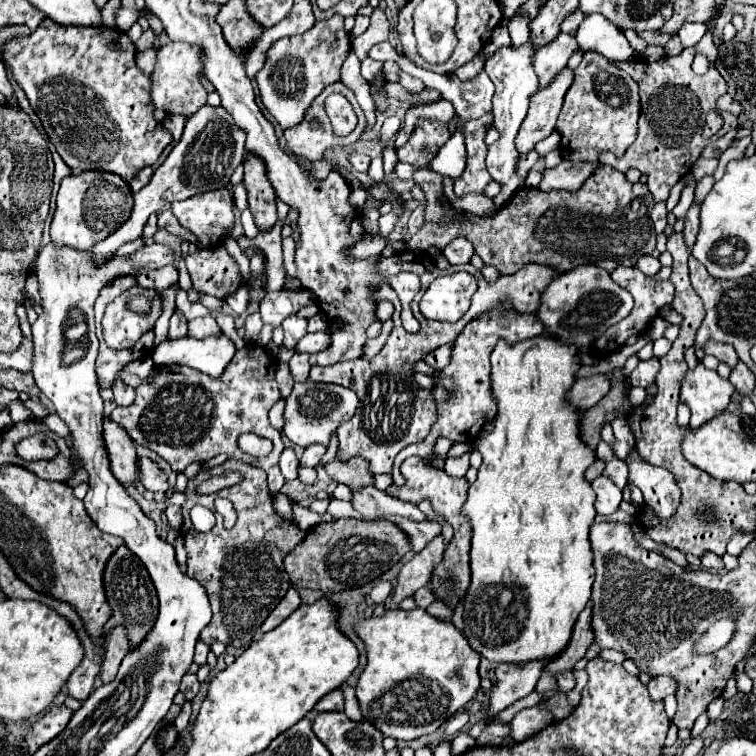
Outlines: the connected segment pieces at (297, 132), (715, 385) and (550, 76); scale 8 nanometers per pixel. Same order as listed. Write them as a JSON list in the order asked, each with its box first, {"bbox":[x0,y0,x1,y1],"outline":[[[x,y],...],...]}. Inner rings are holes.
[{"bbox":[284,82,366,180],"outline":[[[342,82],[330,84],[330,88],[324,88],[322,94],[318,96],[318,100],[314,100],[314,104],[310,106],[310,112],[306,112],[306,120],[302,120],[302,124],[298,124],[298,128],[290,128],[290,130],[284,132],[284,136],[286,136],[286,148],[288,148],[296,158],[304,158],[304,160],[308,162],[308,164],[304,164],[304,172],[306,172],[308,176],[312,176],[312,178],[316,178],[316,180],[326,180],[328,174],[330,174],[330,166],[324,166],[324,152],[326,152],[328,148],[336,146],[336,144],[352,144],[352,142],[356,142],[356,140],[360,138],[360,134],[364,132],[364,128],[366,128],[366,116],[364,116],[362,108],[358,106],[354,92],[348,90]],[[332,92],[338,92],[338,94],[342,94],[342,96],[346,96],[346,100],[352,104],[354,112],[358,114],[358,124],[356,124],[356,128],[354,128],[348,136],[342,136],[342,138],[332,132],[330,120],[328,120],[328,116],[326,116],[326,112],[324,112],[324,100],[326,100],[326,96],[330,96]]]},{"bbox":[680,364,734,428],"outline":[[[698,364],[694,370],[688,370],[680,380],[680,402],[690,408],[690,428],[706,424],[710,416],[718,416],[734,394],[730,380],[718,376],[716,370],[706,370]]]},{"bbox":[532,34,578,88],"outline":[[[560,34],[554,44],[548,44],[534,54],[532,66],[540,80],[540,88],[546,88],[558,76],[558,72],[562,72],[574,52],[578,52],[576,38],[572,38],[570,34]]]}]

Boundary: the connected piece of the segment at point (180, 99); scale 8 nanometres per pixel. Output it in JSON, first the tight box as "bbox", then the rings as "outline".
{"bbox":[152,42,206,116],"outline":[[[168,42],[158,50],[156,70],[152,74],[152,102],[156,108],[166,110],[168,114],[190,116],[206,104],[206,88],[200,82],[204,74],[204,52],[202,48],[186,42]]]}

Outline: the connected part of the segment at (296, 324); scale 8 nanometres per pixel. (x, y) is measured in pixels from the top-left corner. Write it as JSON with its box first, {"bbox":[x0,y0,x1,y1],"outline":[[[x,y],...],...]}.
{"bbox":[282,316,306,350],"outline":[[[290,316],[282,322],[282,330],[284,330],[284,346],[294,350],[298,340],[306,334],[306,318]]]}

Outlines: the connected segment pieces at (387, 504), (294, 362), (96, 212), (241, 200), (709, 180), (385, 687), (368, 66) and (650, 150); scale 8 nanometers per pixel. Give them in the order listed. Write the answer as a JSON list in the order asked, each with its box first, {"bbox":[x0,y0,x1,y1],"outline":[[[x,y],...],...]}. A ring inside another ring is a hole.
[{"bbox":[350,486,426,520],"outline":[[[368,486],[362,490],[352,490],[350,502],[352,502],[354,510],[358,510],[360,514],[364,514],[368,518],[382,518],[382,516],[396,514],[396,516],[404,516],[410,520],[426,520],[424,514],[418,510],[418,506],[392,498],[386,492],[376,490],[374,486]]]},{"bbox":[288,354,310,382],"outline":[[[294,354],[288,362],[290,366],[290,372],[292,372],[292,378],[294,382],[306,382],[309,377],[310,364],[308,364],[308,354]]]},{"bbox":[50,172,134,250],"outline":[[[80,172],[80,174],[72,174],[68,178],[62,180],[60,184],[60,192],[58,192],[58,202],[56,202],[56,212],[50,224],[50,240],[54,244],[54,248],[72,248],[72,250],[90,250],[94,244],[98,244],[100,240],[104,240],[106,236],[110,236],[112,232],[116,232],[130,216],[134,206],[134,198],[130,192],[130,186],[114,174],[108,172]]]},{"bbox":[232,182,248,212],"outline":[[[242,182],[236,184],[236,186],[232,186],[232,194],[234,194],[234,202],[236,202],[238,212],[246,210],[248,208],[248,204],[246,204],[246,188],[244,188]]]},{"bbox":[694,175,715,204],"outline":[[[711,175],[705,176],[703,177],[702,180],[697,182],[695,194],[694,194],[694,201],[698,202],[699,204],[702,204],[707,194],[712,189],[714,183],[715,183],[715,179]]]},{"bbox":[354,608,480,740],"outline":[[[388,608],[378,618],[364,618],[354,624],[358,638],[366,644],[366,668],[356,682],[356,698],[362,718],[376,726],[384,736],[396,740],[414,740],[424,734],[436,732],[446,720],[450,720],[460,708],[474,700],[480,688],[478,664],[480,656],[470,648],[468,640],[452,626],[452,622],[438,620],[422,608],[398,610]]]},{"bbox":[361,57,383,82],"outline":[[[367,57],[361,61],[361,74],[367,82],[373,80],[375,76],[383,70],[383,63]]]},{"bbox":[600,32,728,202],"outline":[[[706,32],[698,46],[686,48],[680,56],[664,56],[658,62],[612,62],[626,70],[640,86],[640,98],[642,98],[642,112],[638,120],[638,138],[636,142],[626,150],[622,158],[616,158],[611,152],[602,152],[600,162],[608,164],[620,172],[626,173],[628,168],[635,168],[648,174],[648,188],[656,202],[662,202],[668,198],[670,188],[690,172],[692,164],[698,160],[700,152],[710,144],[712,140],[702,138],[702,126],[704,118],[710,110],[716,110],[716,100],[726,94],[728,86],[726,80],[720,76],[720,72],[714,68],[714,60],[718,56],[718,50],[712,42],[712,34]],[[696,52],[704,52],[710,60],[710,70],[704,76],[698,76],[692,72],[692,60]]]}]

